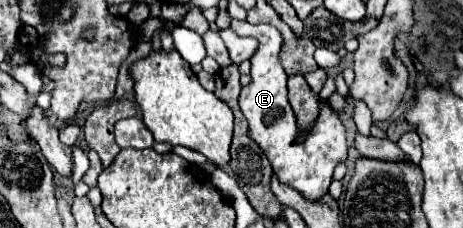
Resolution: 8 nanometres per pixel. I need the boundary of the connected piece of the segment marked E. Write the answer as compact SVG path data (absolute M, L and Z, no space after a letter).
M232 20L230 28L238 36L252 36L258 40L258 48L250 58L252 82L246 88L242 88L242 92L240 92L240 108L248 120L250 136L258 142L258 146L270 160L280 182L290 184L300 194L304 194L304 198L308 198L308 200L322 198L328 192L334 168L346 160L348 146L346 146L346 134L344 134L342 122L330 110L330 106L326 102L322 102L320 116L318 116L314 128L310 130L310 136L306 138L306 142L296 144L294 140L298 134L298 126L296 126L294 112L288 104L288 90L286 90L288 76L278 60L282 36L270 24L250 24L244 20Z

